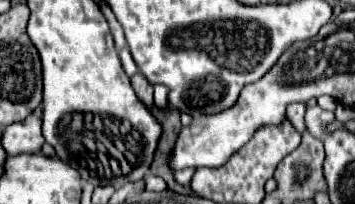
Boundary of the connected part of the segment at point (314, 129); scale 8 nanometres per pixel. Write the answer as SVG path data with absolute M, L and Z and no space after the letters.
M314 106L314 108L308 108L306 110L306 126L308 126L308 132L314 136L314 138L318 138L318 140L322 140L324 136L326 136L326 132L324 132L324 128L330 124L330 122L334 122L336 118L334 118L334 112L326 112L326 110L322 110L320 106Z

